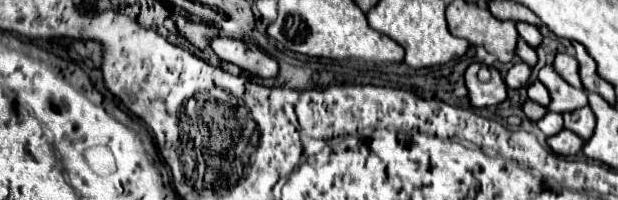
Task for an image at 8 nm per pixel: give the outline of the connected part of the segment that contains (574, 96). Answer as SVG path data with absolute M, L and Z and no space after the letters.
M543 67L539 71L539 81L547 87L551 95L551 103L547 107L549 111L565 113L587 105L587 93L583 89L569 87L569 83L565 83L565 79L561 79L561 75L557 75L553 67Z

